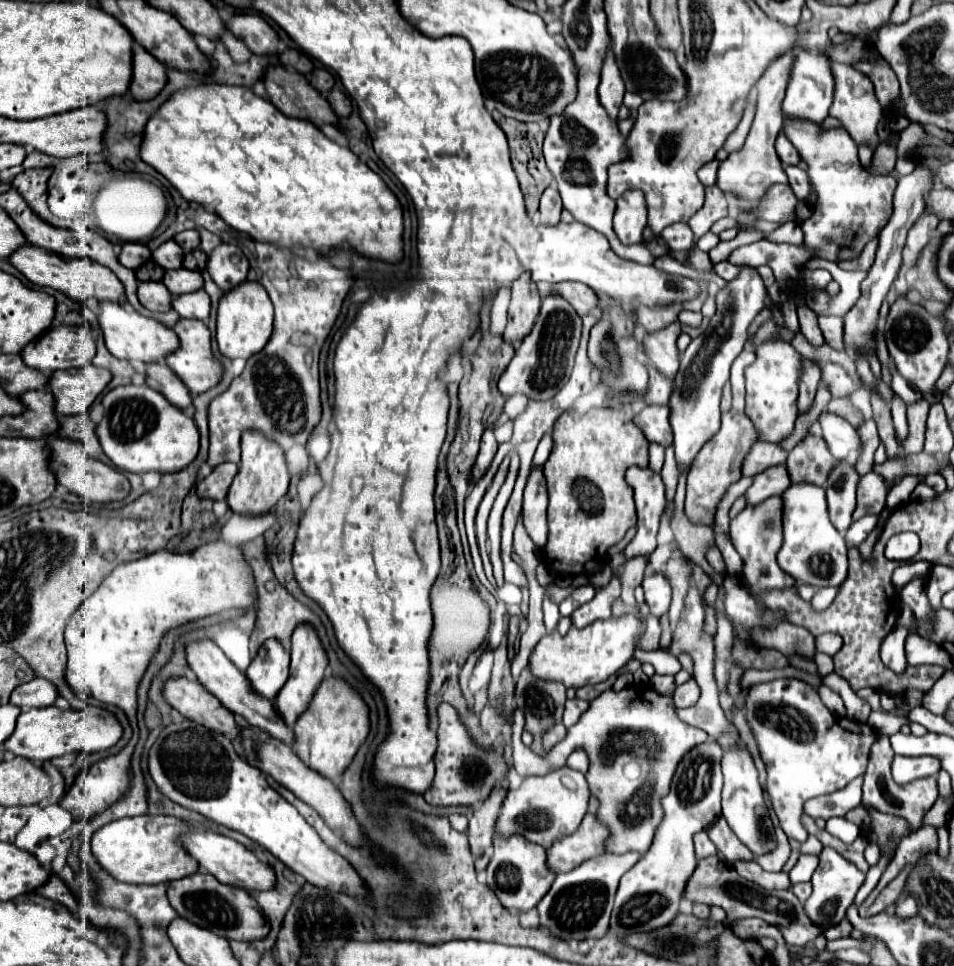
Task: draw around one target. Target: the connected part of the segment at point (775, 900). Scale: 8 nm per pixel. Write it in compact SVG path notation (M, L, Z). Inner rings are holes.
M708 856L708 858L698 860L694 874L686 882L684 898L690 902L700 902L700 904L724 908L728 912L728 922L732 922L736 918L750 918L750 916L762 918L768 924L776 926L788 944L804 946L804 944L814 942L822 934L822 928L806 916L804 904L790 890L768 892L754 882L750 882L750 890L748 890L748 880L738 876L738 872L734 872L734 866L726 860L722 862L718 856Z

